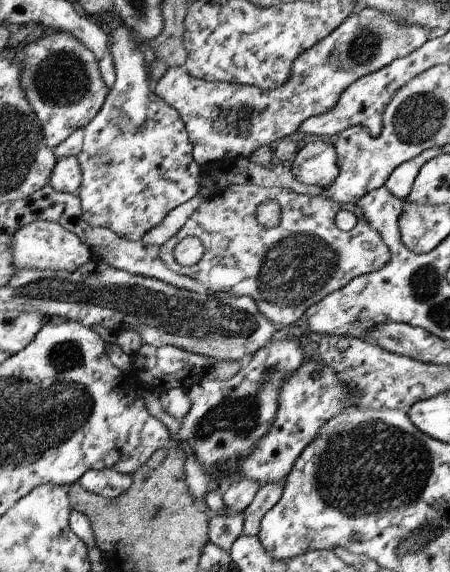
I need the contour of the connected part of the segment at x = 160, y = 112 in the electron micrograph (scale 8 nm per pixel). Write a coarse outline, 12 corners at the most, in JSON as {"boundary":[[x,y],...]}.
{"boundary":[[103,27],[116,79],[76,154],[82,220],[128,242],[198,192],[143,48]]}

